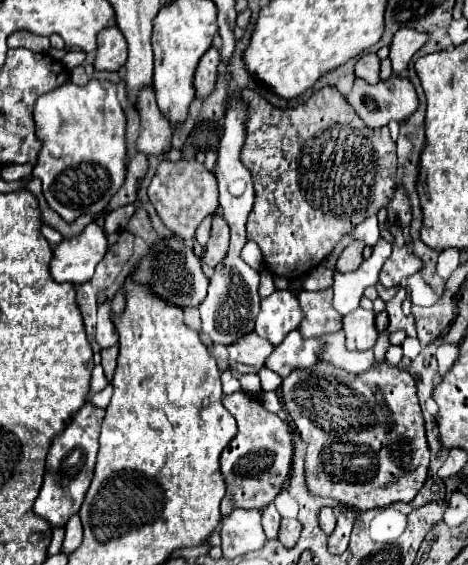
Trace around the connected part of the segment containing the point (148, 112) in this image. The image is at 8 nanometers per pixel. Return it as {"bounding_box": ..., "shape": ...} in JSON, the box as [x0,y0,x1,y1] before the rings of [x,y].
{"bounding_box":[136,87,172,155],"shape":[[[144,87],[136,95],[136,109],[140,113],[140,137],[136,141],[136,149],[146,155],[166,153],[170,149],[172,127],[158,111],[152,87]]]}

